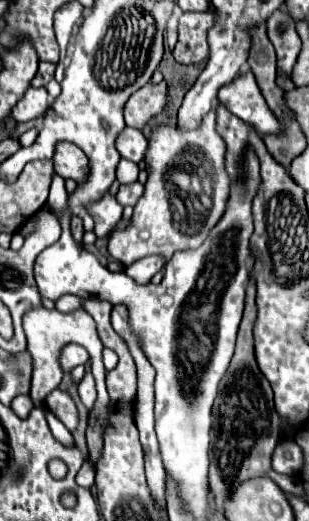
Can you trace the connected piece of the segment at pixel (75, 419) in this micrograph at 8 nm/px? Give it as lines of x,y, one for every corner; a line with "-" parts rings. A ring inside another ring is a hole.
55,388
45,398
45,406
67,426
69,432
77,430
77,426
79,426
79,412
77,412
77,406
75,406
73,398
67,392

